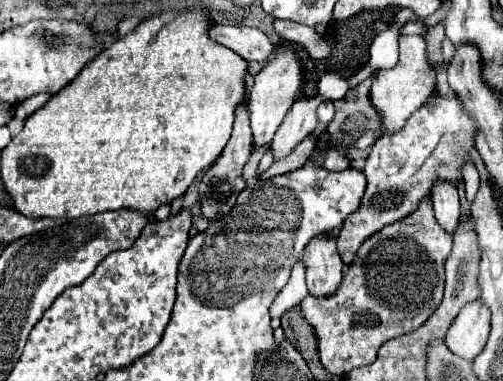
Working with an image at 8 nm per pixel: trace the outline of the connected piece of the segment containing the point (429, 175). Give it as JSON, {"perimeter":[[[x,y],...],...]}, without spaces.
{"perimeter":[[[437,96],[433,108],[419,108],[405,124],[403,130],[395,134],[381,136],[365,160],[365,176],[367,176],[367,190],[363,194],[363,202],[359,210],[343,222],[343,230],[339,232],[337,246],[339,256],[345,266],[351,264],[357,248],[363,244],[365,238],[379,232],[383,226],[393,224],[395,220],[411,214],[417,204],[431,194],[431,186],[437,178],[447,178],[451,182],[459,182],[461,174],[461,156],[467,154],[475,140],[475,128],[465,112],[459,98],[445,100]]]}

